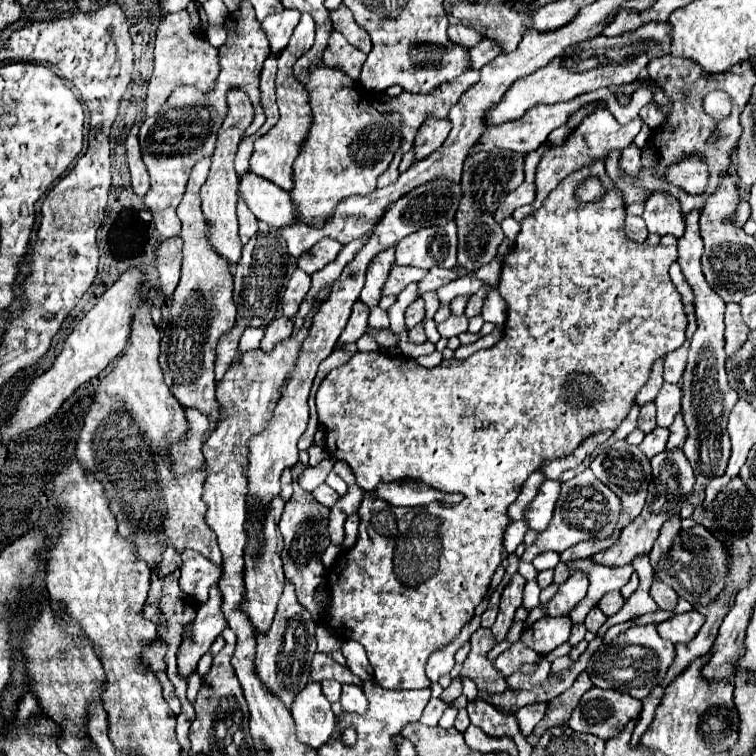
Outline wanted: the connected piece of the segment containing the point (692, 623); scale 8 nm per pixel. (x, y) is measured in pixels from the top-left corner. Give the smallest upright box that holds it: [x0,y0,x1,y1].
[656,611,704,643]

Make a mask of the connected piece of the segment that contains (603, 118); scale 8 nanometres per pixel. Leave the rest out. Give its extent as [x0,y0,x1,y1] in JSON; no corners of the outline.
[512,109,642,221]

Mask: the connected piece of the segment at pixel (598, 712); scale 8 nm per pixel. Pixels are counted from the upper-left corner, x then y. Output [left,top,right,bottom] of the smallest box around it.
[566,687,642,739]

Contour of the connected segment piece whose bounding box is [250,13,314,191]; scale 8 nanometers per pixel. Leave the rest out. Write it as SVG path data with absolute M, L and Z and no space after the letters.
M302 13L300 23L294 29L294 35L290 39L290 45L284 49L284 53L278 59L278 75L276 75L276 99L280 109L278 123L254 143L254 153L250 157L250 171L258 173L260 177L272 181L274 185L290 191L292 189L292 163L300 153L300 145L308 135L308 129L312 125L310 117L310 105L308 105L308 91L306 87L294 77L294 63L296 59L314 43L314 19L306 13Z

